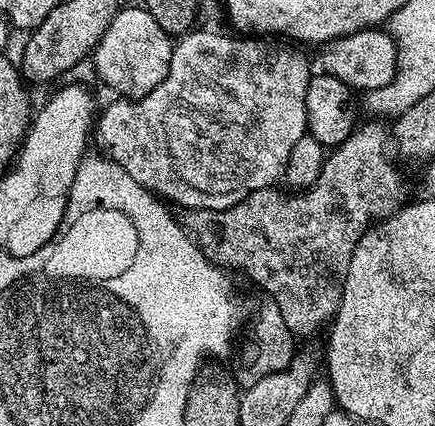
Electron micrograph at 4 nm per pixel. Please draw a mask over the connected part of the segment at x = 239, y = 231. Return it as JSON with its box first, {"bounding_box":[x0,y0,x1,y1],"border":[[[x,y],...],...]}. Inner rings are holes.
{"bounding_box":[182,121,406,337],"border":[[[368,121],[372,123],[361,122],[353,131],[352,136],[346,141],[342,141],[342,145],[338,145],[325,158],[322,169],[318,173],[318,181],[314,181],[309,187],[297,190],[292,195],[283,195],[282,192],[276,191],[275,186],[267,187],[266,189],[258,189],[254,193],[250,193],[242,201],[238,201],[238,205],[230,205],[230,209],[192,209],[187,212],[188,216],[183,216],[182,226],[185,231],[191,235],[192,239],[202,249],[204,256],[212,263],[225,269],[233,269],[237,267],[240,271],[245,271],[262,290],[265,291],[267,298],[271,302],[278,305],[278,309],[282,313],[282,321],[286,321],[286,325],[291,329],[293,335],[303,337],[303,335],[312,335],[315,331],[323,332],[325,328],[331,324],[336,318],[336,310],[342,301],[342,289],[346,281],[346,269],[350,269],[350,257],[354,257],[354,245],[358,245],[358,241],[366,234],[369,227],[373,226],[374,220],[377,217],[387,217],[393,215],[395,211],[400,210],[406,202],[404,196],[404,175],[398,168],[392,164],[393,156],[390,154],[390,131],[386,126],[383,127],[383,122]]]}

